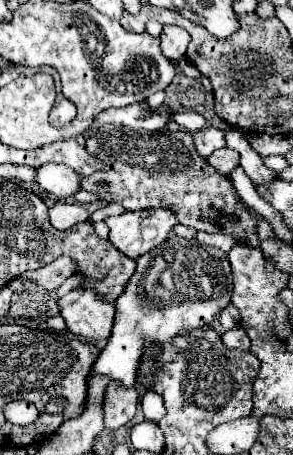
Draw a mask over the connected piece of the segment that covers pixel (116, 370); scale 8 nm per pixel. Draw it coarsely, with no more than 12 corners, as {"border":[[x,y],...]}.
{"border":[[169,237],[137,259],[93,371],[135,385],[143,347],[231,301],[227,255]]}

